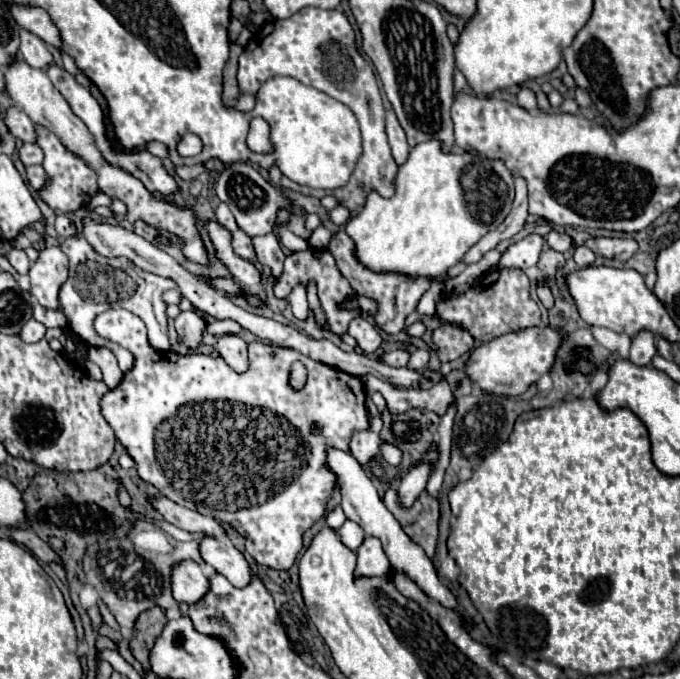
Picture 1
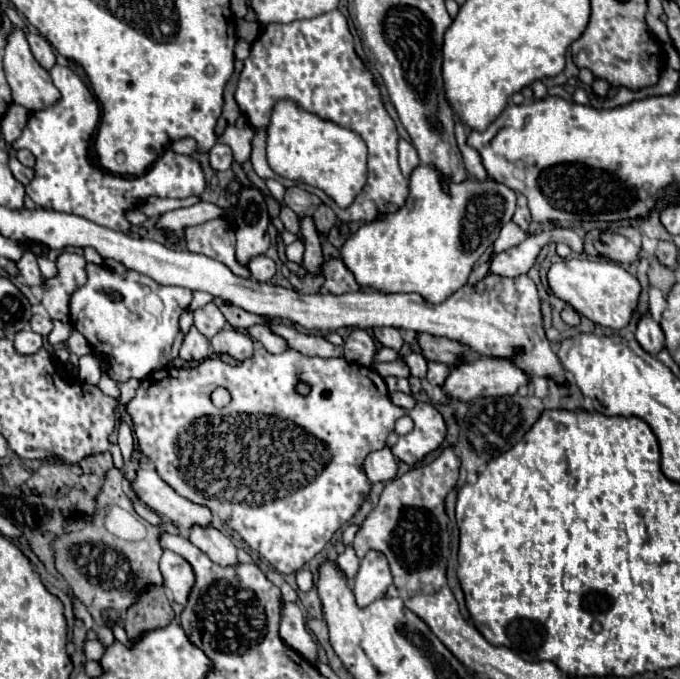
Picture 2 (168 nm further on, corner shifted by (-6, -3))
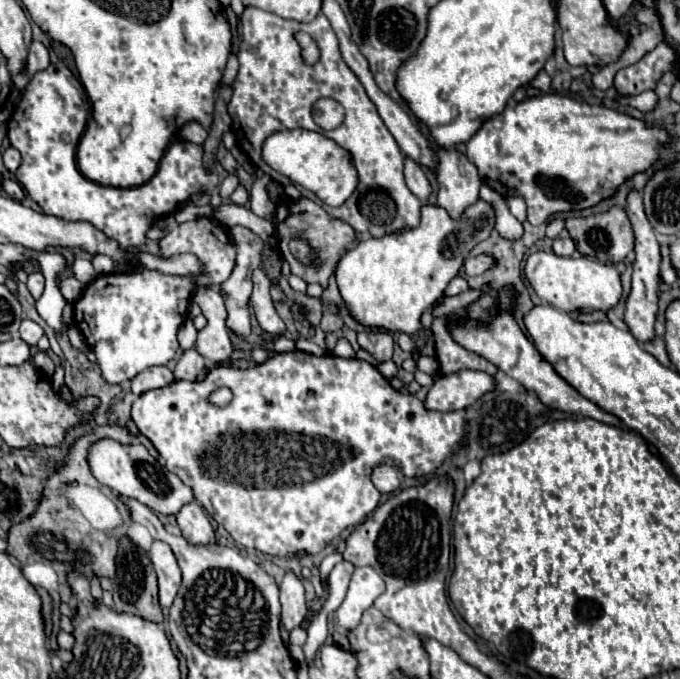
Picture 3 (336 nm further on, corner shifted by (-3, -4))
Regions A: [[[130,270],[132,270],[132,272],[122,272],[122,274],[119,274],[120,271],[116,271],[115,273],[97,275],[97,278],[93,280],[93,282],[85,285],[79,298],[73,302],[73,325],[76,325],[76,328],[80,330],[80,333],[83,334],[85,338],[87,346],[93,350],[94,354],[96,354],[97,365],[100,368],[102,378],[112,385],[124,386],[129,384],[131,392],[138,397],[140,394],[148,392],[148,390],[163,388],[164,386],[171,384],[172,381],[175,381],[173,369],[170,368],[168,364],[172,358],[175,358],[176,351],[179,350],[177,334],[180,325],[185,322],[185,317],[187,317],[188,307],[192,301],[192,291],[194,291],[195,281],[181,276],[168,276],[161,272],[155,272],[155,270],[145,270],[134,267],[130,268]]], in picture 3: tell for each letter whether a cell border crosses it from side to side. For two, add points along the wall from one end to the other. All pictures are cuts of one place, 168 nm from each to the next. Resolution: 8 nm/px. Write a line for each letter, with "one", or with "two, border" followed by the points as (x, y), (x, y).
A: two, border (167, 365), (152, 365), (140, 371), (129, 384)

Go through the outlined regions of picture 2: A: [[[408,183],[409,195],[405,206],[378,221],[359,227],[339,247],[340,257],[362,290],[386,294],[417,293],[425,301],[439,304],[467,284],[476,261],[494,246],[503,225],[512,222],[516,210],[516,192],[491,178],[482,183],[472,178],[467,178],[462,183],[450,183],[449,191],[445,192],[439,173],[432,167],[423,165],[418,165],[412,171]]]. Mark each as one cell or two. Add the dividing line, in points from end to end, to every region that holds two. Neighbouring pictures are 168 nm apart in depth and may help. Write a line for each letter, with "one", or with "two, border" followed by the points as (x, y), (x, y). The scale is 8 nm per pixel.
A: one

